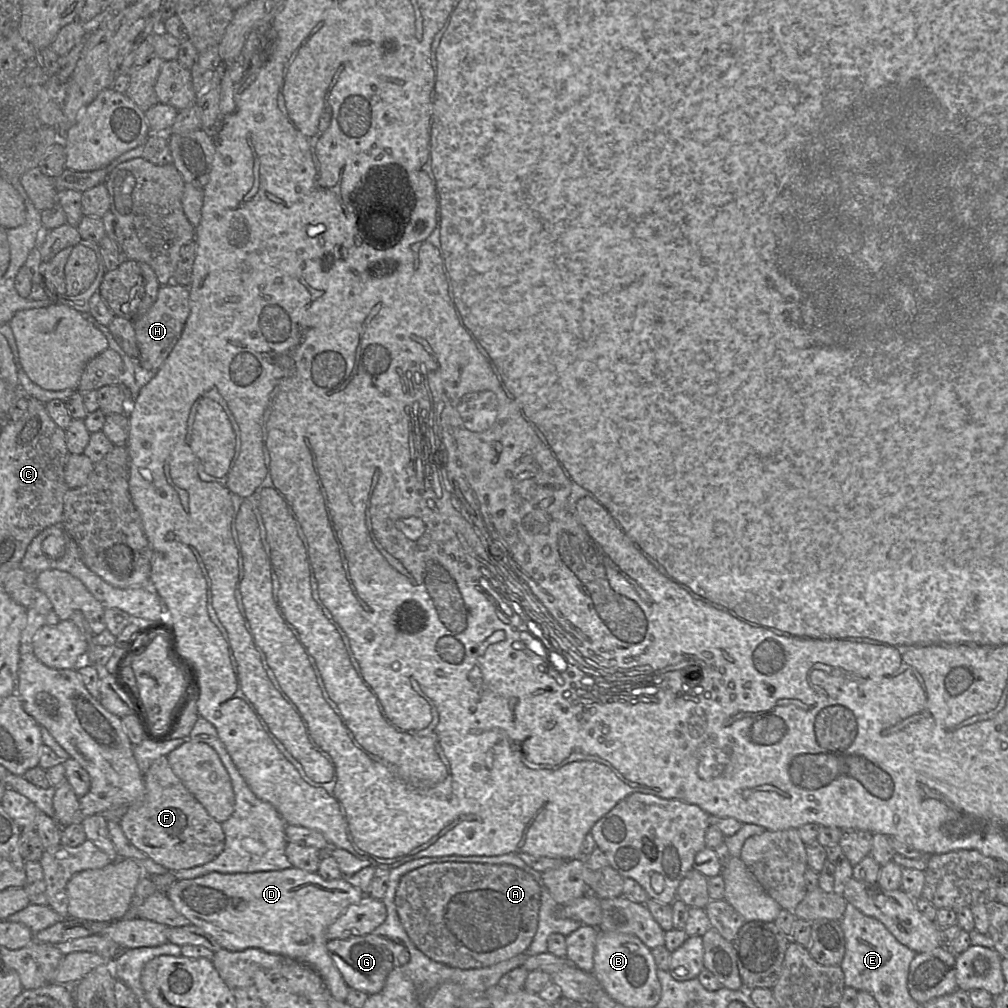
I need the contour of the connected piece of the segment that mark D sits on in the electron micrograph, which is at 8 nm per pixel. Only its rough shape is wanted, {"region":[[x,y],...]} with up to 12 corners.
{"region":[[295,867],[176,880],[177,912],[232,952],[349,988],[326,931],[365,894]]}

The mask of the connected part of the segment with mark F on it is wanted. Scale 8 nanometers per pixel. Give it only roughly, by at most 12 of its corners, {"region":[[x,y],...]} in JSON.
{"region":[[166,756],[119,822],[169,871],[222,852],[221,823]]}

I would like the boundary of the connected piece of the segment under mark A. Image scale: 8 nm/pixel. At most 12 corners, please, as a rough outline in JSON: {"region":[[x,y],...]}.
{"region":[[513,865],[405,874],[395,906],[435,962],[526,953],[539,884]]}

